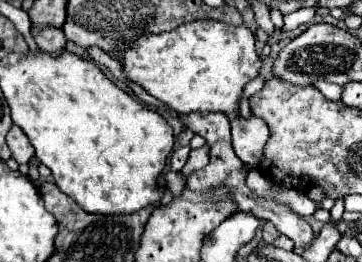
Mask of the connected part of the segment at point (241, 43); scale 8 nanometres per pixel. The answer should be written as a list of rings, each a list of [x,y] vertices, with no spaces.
[[[197,20],[197,22],[187,22],[185,26],[179,26],[177,30],[171,30],[171,32],[145,34],[137,38],[137,42],[123,52],[121,64],[129,80],[137,82],[151,96],[155,96],[157,100],[165,102],[167,106],[171,106],[173,110],[181,114],[209,112],[209,110],[225,112],[233,124],[235,154],[241,158],[241,162],[249,164],[251,168],[255,168],[261,162],[261,150],[269,138],[269,126],[261,118],[241,118],[237,114],[237,100],[243,92],[243,86],[249,80],[253,80],[261,68],[261,60],[257,58],[257,52],[255,52],[255,36],[247,26],[229,26],[217,20]]]

